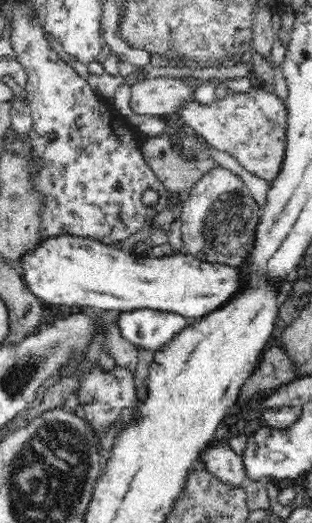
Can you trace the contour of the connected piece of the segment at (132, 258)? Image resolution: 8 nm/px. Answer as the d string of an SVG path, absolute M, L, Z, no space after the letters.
M74 236L58 237L57 240L46 241L45 244L38 243L38 247L29 256L25 257L24 264L22 264L21 267L23 267L23 269L20 272L25 280L25 284L32 290L32 293L34 293L36 297L39 297L44 303L48 301L48 303L74 305L74 307L78 307L80 310L87 306L94 308L96 311L107 312L133 312L134 310L151 309L157 312L175 314L182 318L201 317L201 319L208 316L209 313L216 312L217 309L226 307L228 304L232 303L234 299L237 299L242 292L246 292L248 289L252 288L252 277L254 277L254 274L252 274L252 270L250 270L250 266L248 266L248 264L245 265L245 267L240 267L238 265L230 265L226 263L210 263L184 253L173 253L160 258L151 256L144 257L142 255L134 255L130 251L117 250L113 245L106 246L98 241L83 240L82 238Z

